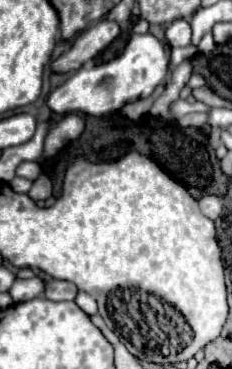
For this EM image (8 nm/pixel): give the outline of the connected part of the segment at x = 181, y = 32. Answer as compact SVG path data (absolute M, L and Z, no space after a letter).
M177 19L169 23L165 29L165 37L171 47L187 47L191 43L191 27L185 19Z

